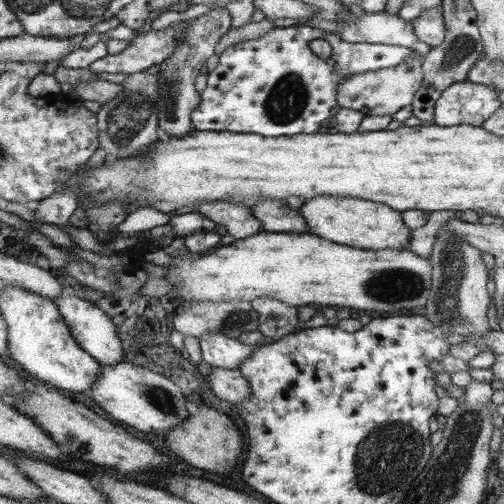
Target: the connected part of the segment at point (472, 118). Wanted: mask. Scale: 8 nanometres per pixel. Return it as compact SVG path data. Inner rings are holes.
M469 81L452 84L436 100L432 124L449 127L481 127L500 108L499 92L484 84Z

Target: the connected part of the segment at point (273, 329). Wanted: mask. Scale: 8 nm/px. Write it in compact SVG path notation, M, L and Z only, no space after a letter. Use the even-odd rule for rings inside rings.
M259 297L250 302L251 306L260 313L258 331L264 336L282 337L297 328L300 319L297 307L289 306L274 298Z

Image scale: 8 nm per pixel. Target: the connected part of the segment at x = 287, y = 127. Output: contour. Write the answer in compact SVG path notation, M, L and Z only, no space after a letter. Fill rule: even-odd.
M294 25L290 27L274 27L271 32L268 32L265 36L256 40L246 40L239 44L226 48L224 52L220 54L220 63L211 73L207 74L207 86L204 91L200 92L200 103L198 107L192 111L191 123L195 130L198 131L210 131L210 132L240 132L240 134L258 134L260 136L294 136L298 134L314 134L321 124L327 122L327 118L334 116L339 110L340 106L337 103L337 85L341 82L341 78L347 78L354 74L361 74L362 72L380 71L384 68L394 68L394 66L407 64L407 61L414 59L416 61L423 61L422 54L418 54L414 47L403 48L402 46L389 46L386 44L352 44L352 42L345 42L336 36L336 34L328 34L324 30L318 30L318 28L312 28L304 25ZM313 40L326 40L332 46L332 56L329 60L322 60L318 58L314 52L310 49L310 42Z

